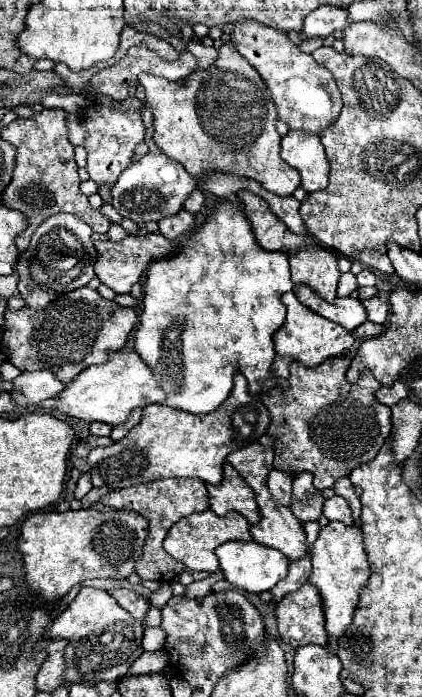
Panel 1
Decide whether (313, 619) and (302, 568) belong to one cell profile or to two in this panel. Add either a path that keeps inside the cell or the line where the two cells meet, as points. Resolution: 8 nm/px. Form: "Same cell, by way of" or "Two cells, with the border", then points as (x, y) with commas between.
Two cells, with the border (276, 603), (279, 603), (287, 594), (298, 590), (308, 581)

